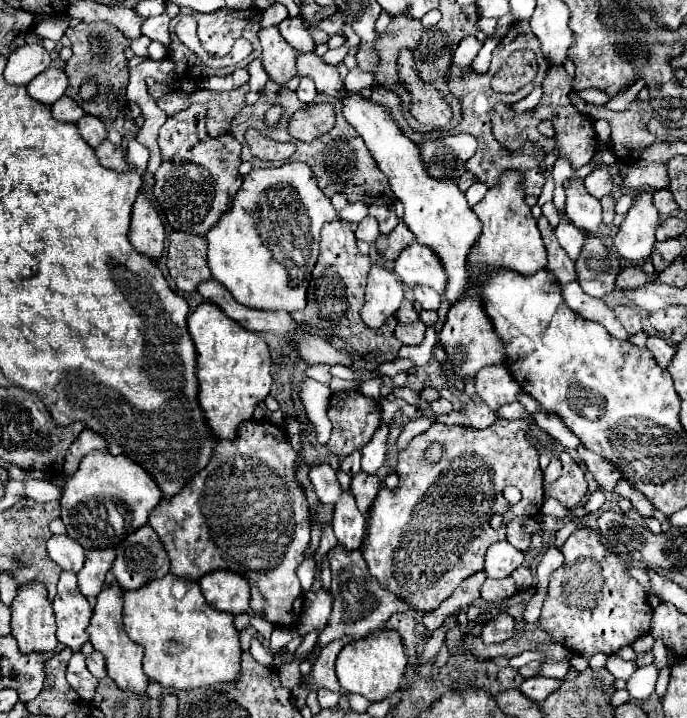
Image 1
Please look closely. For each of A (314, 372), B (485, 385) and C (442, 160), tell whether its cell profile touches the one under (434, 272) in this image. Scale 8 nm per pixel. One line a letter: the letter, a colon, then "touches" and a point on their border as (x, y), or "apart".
A: apart
B: apart
C: apart

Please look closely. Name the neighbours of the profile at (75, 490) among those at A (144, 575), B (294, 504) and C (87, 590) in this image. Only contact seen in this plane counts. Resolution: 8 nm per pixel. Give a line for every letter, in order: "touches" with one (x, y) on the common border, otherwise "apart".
A: touches (131, 533)
B: touches (153, 509)
C: touches (101, 548)

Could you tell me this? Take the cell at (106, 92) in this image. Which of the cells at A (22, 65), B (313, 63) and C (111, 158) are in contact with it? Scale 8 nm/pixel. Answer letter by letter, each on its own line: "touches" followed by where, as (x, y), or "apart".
A: apart
B: apart
C: apart

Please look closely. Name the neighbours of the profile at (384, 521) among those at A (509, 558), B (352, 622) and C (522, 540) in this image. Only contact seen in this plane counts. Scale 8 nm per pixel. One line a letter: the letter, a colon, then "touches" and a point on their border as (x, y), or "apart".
A: touches (486, 550)
B: touches (383, 587)
C: touches (513, 519)

